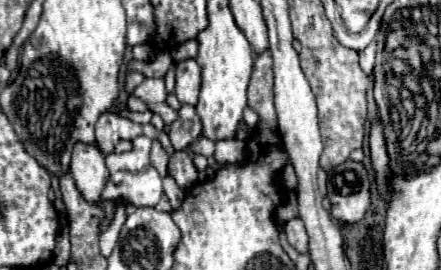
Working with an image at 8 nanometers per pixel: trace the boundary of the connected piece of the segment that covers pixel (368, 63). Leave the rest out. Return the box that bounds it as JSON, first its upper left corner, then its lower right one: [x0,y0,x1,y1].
[360,42,376,74]

